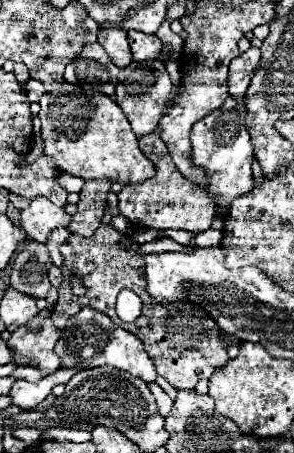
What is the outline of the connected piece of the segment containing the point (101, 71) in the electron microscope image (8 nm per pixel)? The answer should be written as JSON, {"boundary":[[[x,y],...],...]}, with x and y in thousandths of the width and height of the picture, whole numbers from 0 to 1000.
{"boundary":[[[333,93],[286,102],[279,119],[252,128],[218,155],[224,181],[320,181],[327,194],[367,212],[381,212],[395,199],[401,163],[408,150],[374,132],[361,110]]]}

